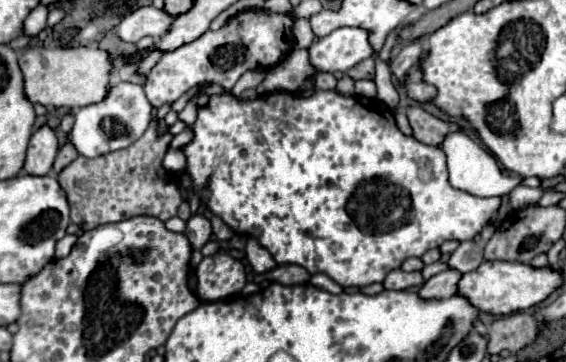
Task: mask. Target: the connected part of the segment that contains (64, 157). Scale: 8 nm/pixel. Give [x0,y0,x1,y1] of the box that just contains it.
[52,143,78,175]

